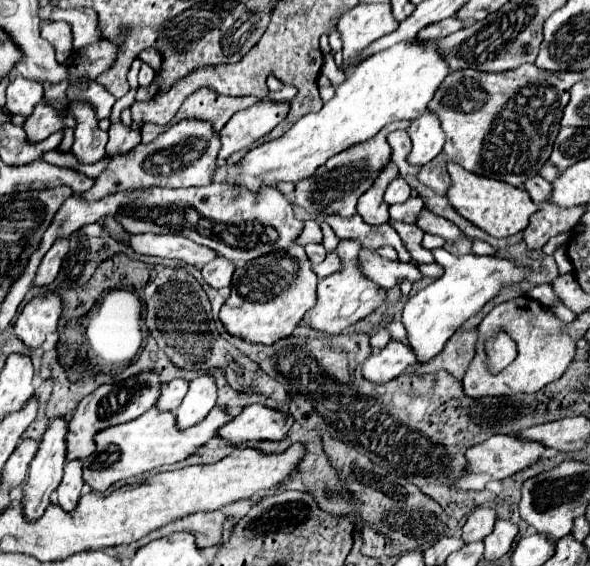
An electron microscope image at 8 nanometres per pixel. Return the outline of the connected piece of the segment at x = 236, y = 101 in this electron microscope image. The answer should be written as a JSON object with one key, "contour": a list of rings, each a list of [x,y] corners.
{"contour":[[[197,89],[193,95],[189,95],[189,99],[185,99],[185,103],[181,105],[179,113],[175,115],[177,123],[181,119],[199,119],[199,121],[209,121],[213,125],[213,133],[219,135],[223,125],[231,119],[231,115],[239,109],[245,109],[249,105],[253,105],[257,99],[252,96],[231,97],[227,95],[219,95],[211,89]]]}

